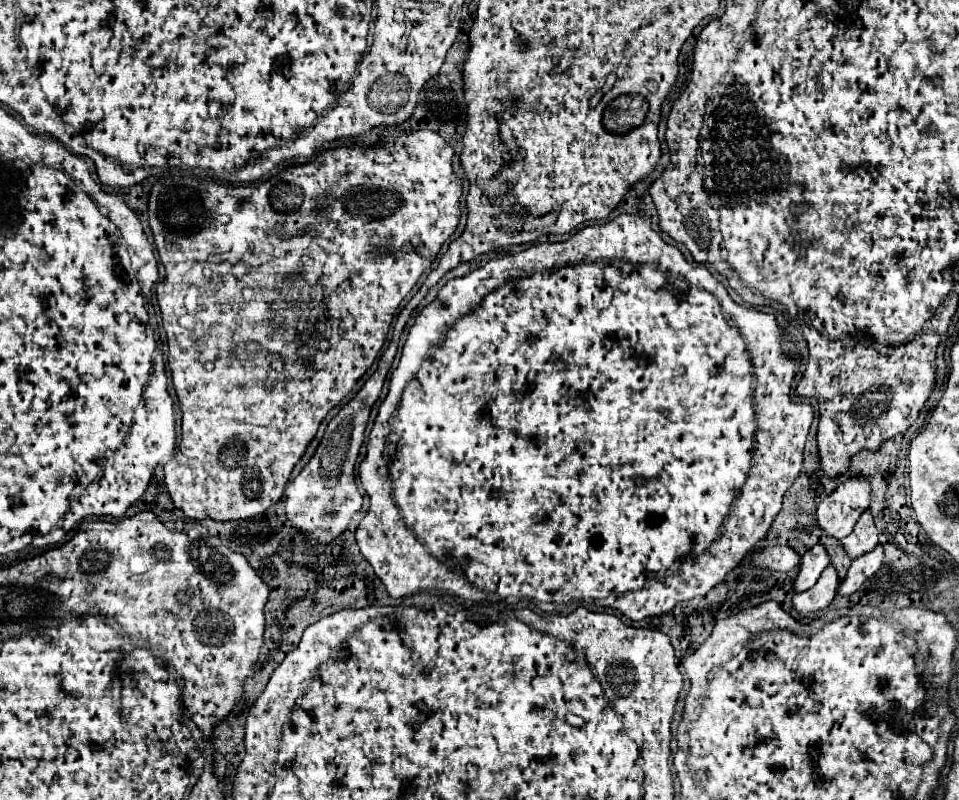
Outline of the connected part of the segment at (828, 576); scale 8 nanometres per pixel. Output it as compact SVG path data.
M828 565L828 567L822 571L818 583L816 583L812 589L808 589L808 591L798 593L798 595L792 597L792 607L794 607L802 617L806 617L808 613L826 609L826 607L832 603L834 595L836 595L838 583L840 583L840 579L838 579L838 575L836 575L836 569L834 569L832 565Z

